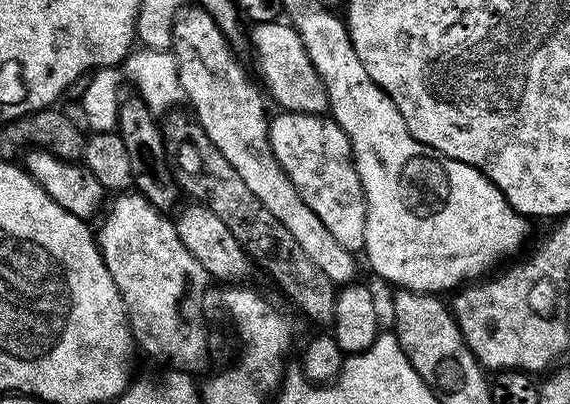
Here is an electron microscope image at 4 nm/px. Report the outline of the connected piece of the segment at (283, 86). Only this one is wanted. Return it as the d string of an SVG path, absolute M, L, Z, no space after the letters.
M290 22L256 23L250 29L249 45L251 41L251 47L255 50L255 63L259 66L260 75L258 78L270 102L275 102L283 111L300 111L306 115L326 112L327 90L317 69L313 69L313 61L309 61L309 53L305 53L301 37Z

